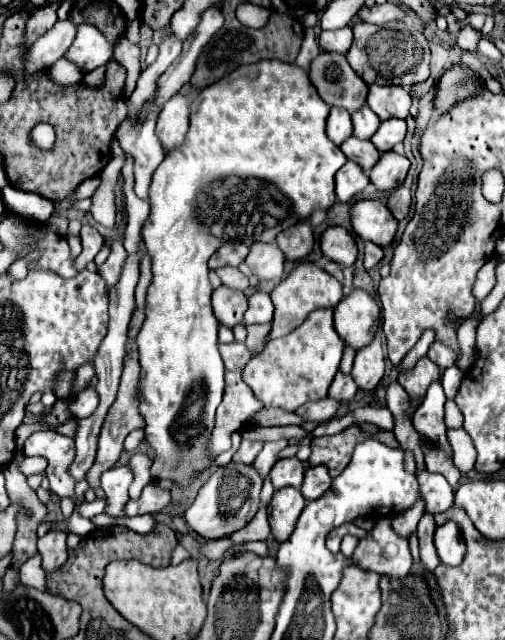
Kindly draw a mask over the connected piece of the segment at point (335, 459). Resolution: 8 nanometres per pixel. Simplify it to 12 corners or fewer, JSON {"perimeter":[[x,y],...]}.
{"perimeter":[[358,425],[312,439],[312,467],[326,465],[330,477],[346,469],[354,447],[378,439],[400,449],[392,431],[366,433]]}

